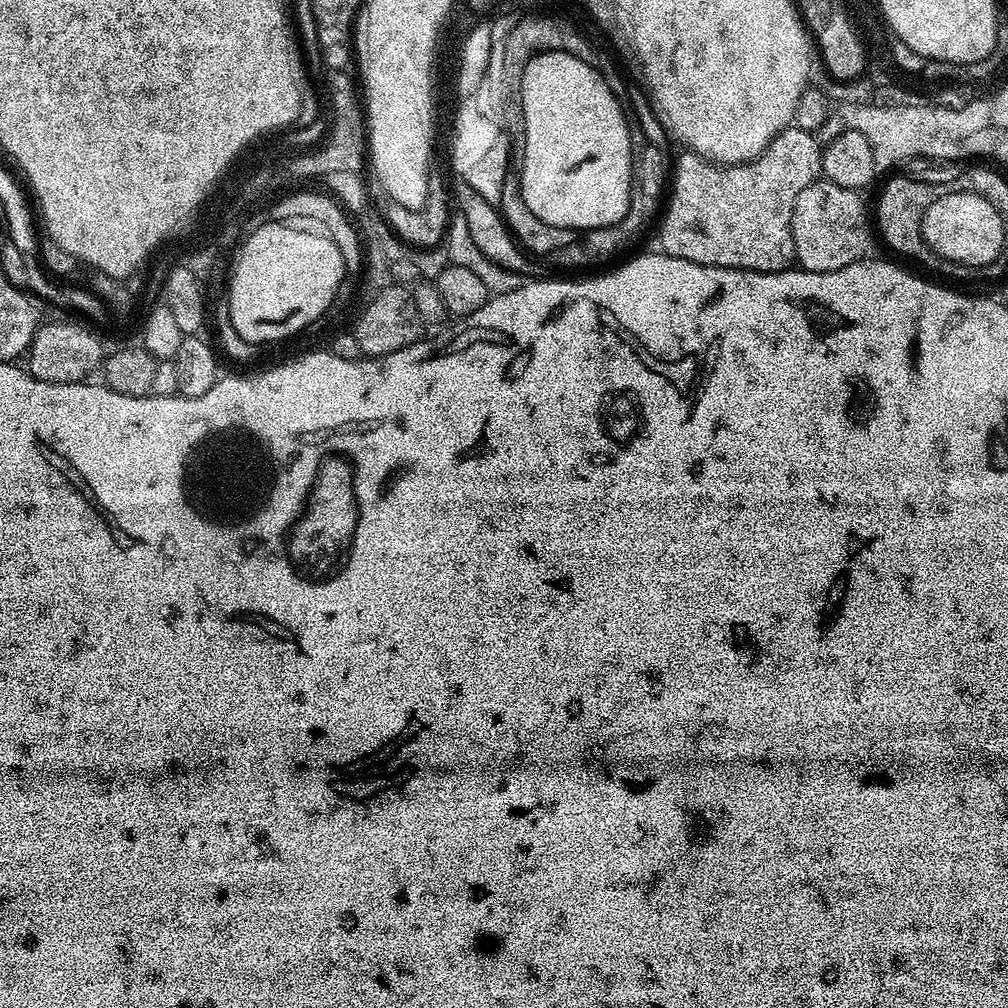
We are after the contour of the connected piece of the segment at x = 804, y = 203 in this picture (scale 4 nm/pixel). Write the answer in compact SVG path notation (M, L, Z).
M819 179L815 184L806 186L806 190L802 190L802 194L798 194L798 198L794 202L794 218L792 219L792 233L794 234L794 250L796 251L795 263L806 272L829 272L830 270L842 270L842 266L850 266L856 260L865 259L868 248L868 218L870 222L870 212L864 209L864 200L859 191L855 188L843 188L842 186L834 186L826 179Z

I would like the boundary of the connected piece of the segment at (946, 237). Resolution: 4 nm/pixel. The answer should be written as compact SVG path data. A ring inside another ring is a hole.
M947 193L937 198L929 206L927 217L920 220L920 232L927 249L941 261L961 265L968 270L984 269L1001 259L1006 248L1003 244L1003 222L998 210L978 193Z

